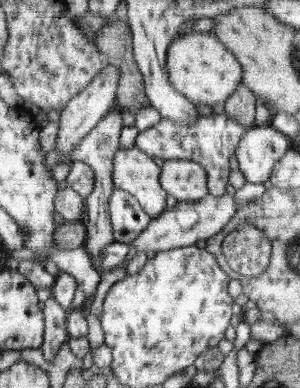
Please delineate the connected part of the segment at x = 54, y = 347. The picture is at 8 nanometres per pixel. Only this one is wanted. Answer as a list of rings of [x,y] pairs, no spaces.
[[[50,296],[44,303],[42,309],[45,320],[45,331],[43,336],[42,349],[46,362],[50,363],[60,349],[62,343],[67,342],[69,334],[67,332],[66,319],[67,310]]]

